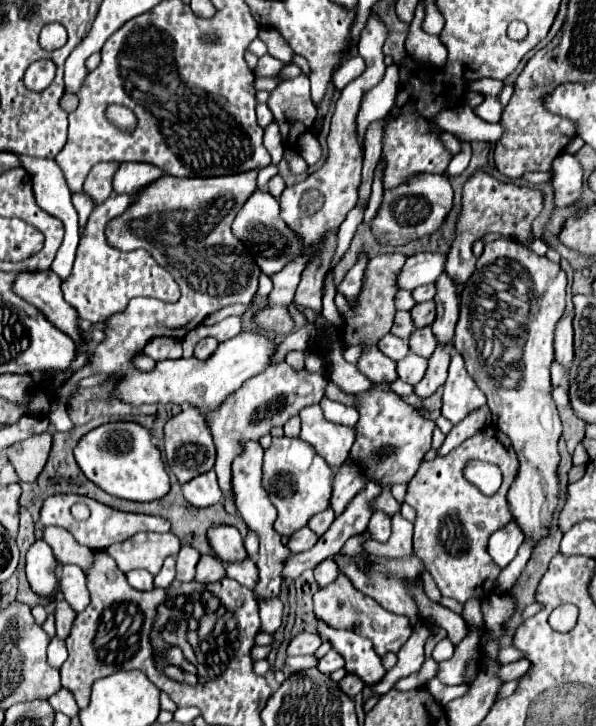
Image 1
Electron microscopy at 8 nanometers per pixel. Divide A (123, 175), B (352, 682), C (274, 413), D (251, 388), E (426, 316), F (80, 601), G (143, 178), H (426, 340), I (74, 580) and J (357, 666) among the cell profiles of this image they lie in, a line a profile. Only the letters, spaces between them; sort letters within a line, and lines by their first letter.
A G
B
C D
E
F I
H
J

